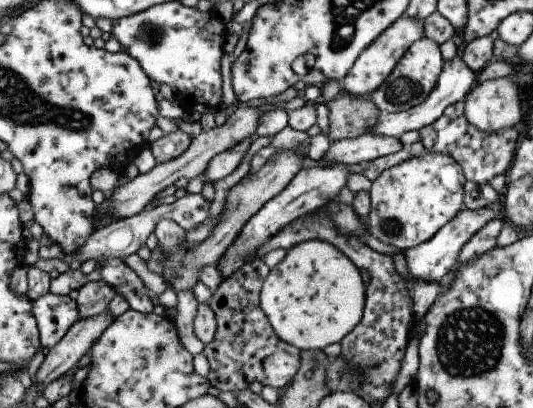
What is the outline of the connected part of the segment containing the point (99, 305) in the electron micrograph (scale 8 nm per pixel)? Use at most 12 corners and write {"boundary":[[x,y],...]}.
{"boundary":[[85,282],[75,298],[79,319],[101,314],[117,292]]}

